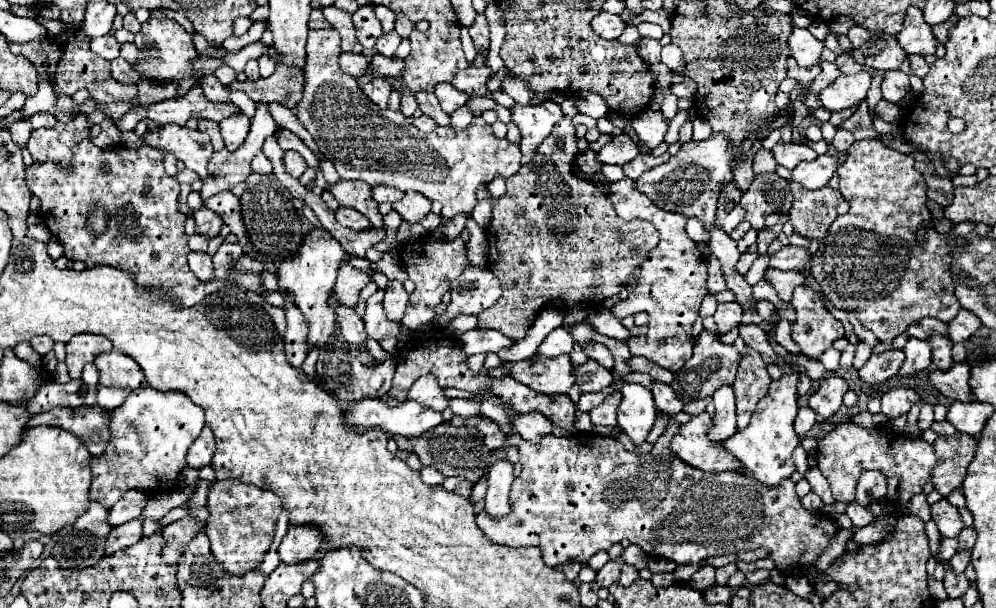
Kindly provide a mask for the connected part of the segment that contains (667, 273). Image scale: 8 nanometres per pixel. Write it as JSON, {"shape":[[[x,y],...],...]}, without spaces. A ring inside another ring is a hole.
{"shape":[[[621,179],[611,185],[611,201],[619,217],[623,219],[647,219],[651,221],[657,231],[661,233],[659,245],[649,251],[647,259],[643,261],[641,277],[629,293],[625,301],[619,301],[611,307],[611,313],[617,319],[625,319],[627,315],[635,315],[639,311],[647,311],[651,315],[649,319],[649,331],[645,335],[631,337],[627,341],[633,355],[647,357],[649,361],[669,369],[677,371],[685,365],[685,361],[691,359],[693,353],[693,323],[699,315],[699,307],[703,297],[707,295],[707,267],[703,255],[697,251],[697,243],[689,239],[685,233],[687,217],[681,213],[671,213],[659,209],[645,193],[637,191],[633,179]]]}

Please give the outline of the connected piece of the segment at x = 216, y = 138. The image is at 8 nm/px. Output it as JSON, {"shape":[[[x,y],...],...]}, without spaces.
{"shape":[[[201,119],[201,121],[199,121],[199,131],[207,133],[207,135],[211,137],[211,143],[213,143],[213,149],[215,149],[215,151],[219,151],[219,149],[225,147],[225,145],[223,145],[221,131],[219,131],[219,123],[215,123],[215,121],[211,121],[211,119]]]}

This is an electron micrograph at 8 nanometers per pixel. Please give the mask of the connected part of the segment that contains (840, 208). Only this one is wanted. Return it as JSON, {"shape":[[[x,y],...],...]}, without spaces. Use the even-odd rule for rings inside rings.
{"shape":[[[791,183],[791,193],[793,205],[789,209],[789,219],[795,233],[807,239],[823,239],[833,219],[849,211],[849,203],[845,201],[845,197],[829,185],[807,191],[797,183]]]}

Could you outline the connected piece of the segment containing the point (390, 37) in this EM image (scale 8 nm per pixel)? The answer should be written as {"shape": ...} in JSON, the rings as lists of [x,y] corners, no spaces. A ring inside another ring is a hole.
{"shape":[[[389,31],[389,33],[385,33],[385,35],[381,35],[381,37],[377,39],[375,49],[377,49],[379,53],[387,55],[387,57],[393,57],[395,51],[397,51],[397,47],[399,47],[399,43],[401,43],[399,33],[397,33],[397,31]]]}

